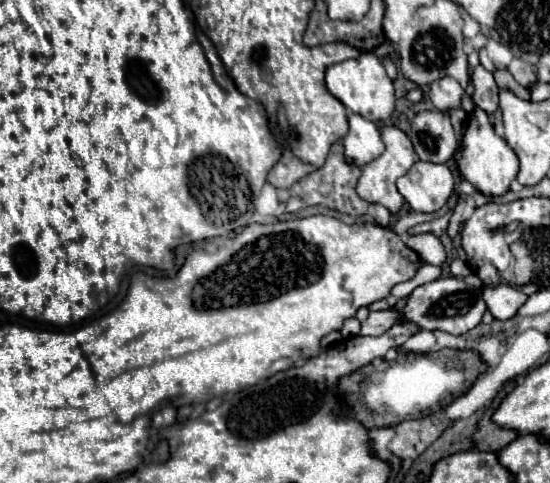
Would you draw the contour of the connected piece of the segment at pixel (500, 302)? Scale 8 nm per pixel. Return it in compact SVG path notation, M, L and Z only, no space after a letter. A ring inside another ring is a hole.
M499 284L495 288L485 288L483 300L485 300L489 312L493 314L493 318L507 320L507 318L513 318L517 314L517 310L525 304L527 296L513 286Z

